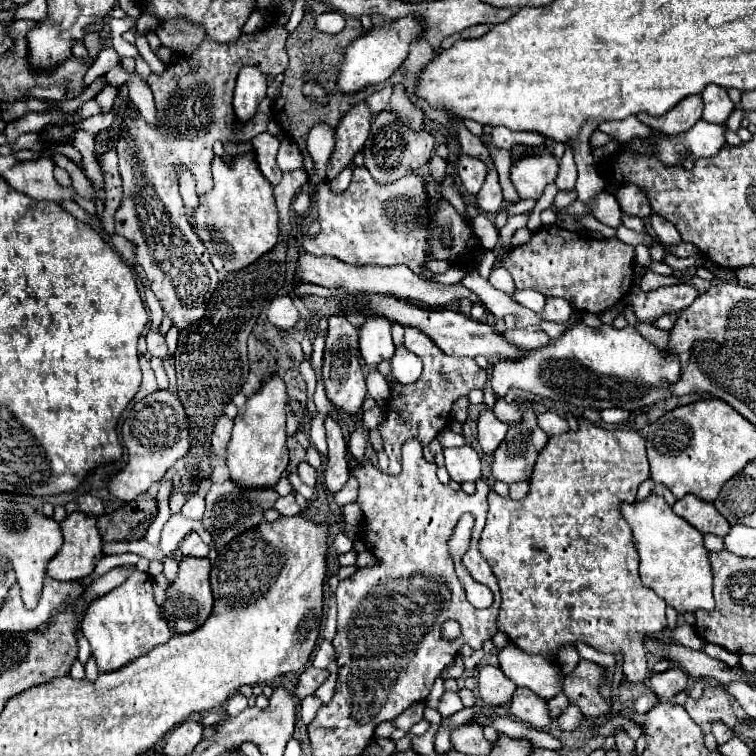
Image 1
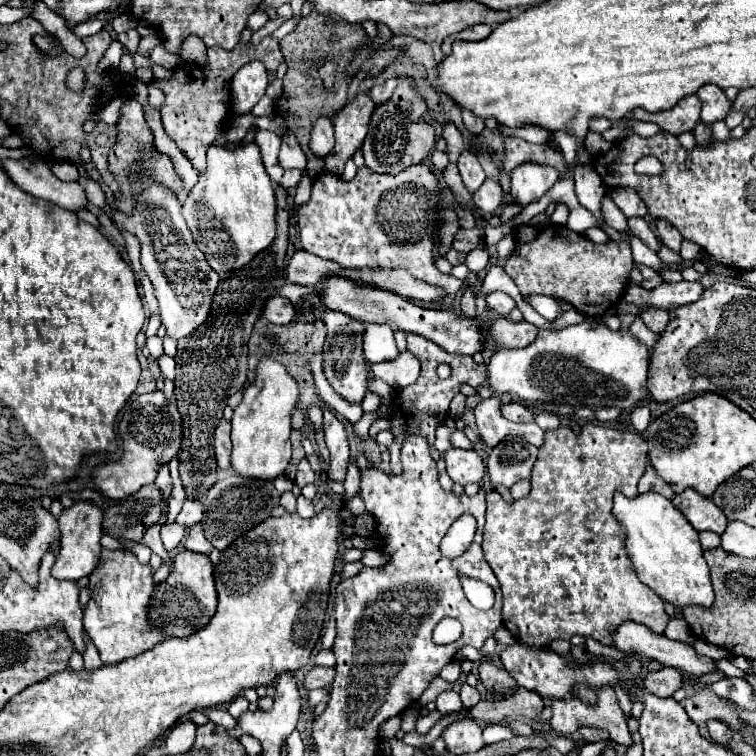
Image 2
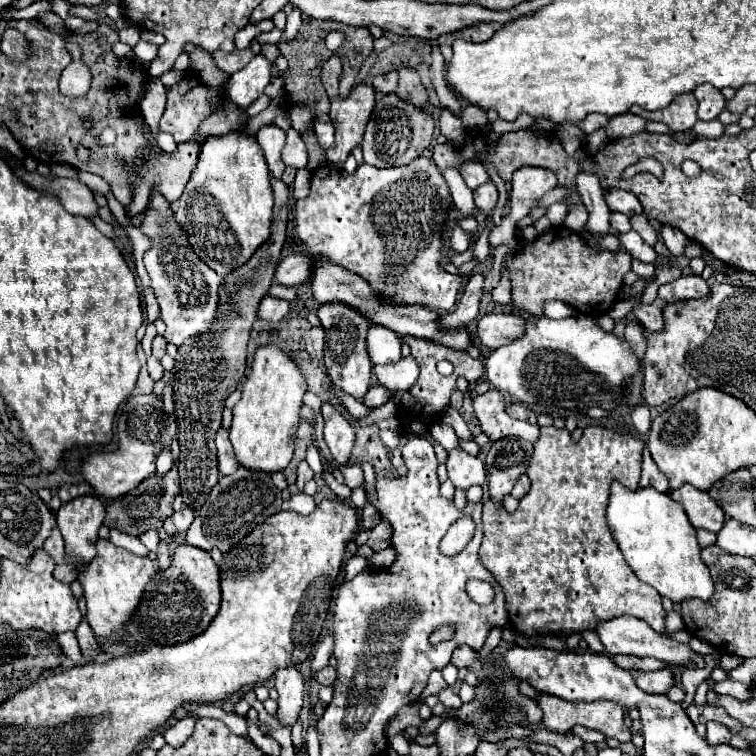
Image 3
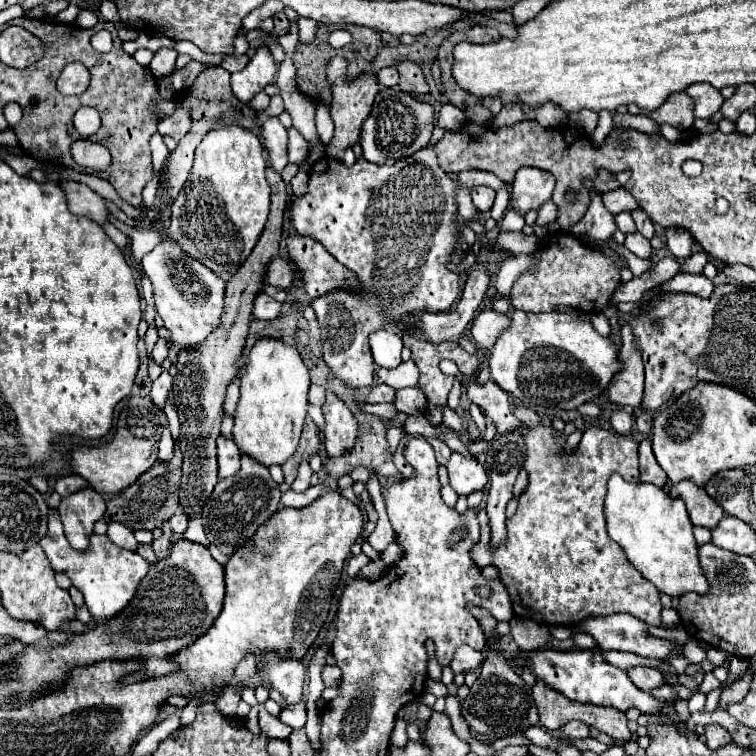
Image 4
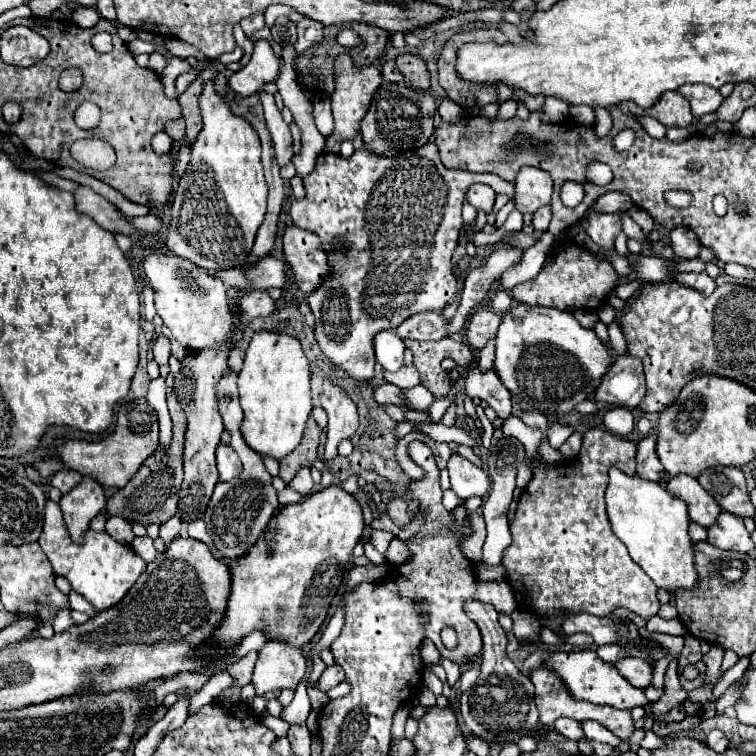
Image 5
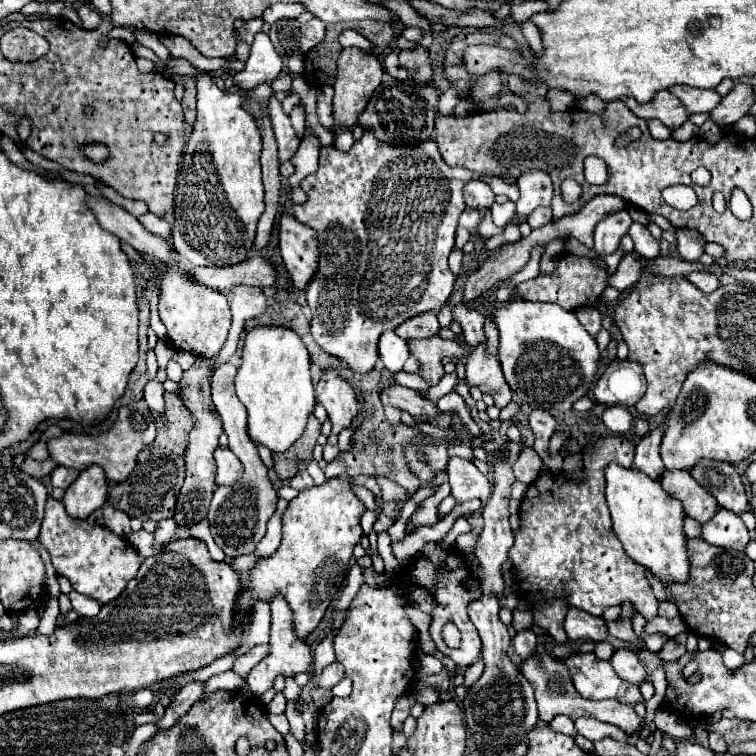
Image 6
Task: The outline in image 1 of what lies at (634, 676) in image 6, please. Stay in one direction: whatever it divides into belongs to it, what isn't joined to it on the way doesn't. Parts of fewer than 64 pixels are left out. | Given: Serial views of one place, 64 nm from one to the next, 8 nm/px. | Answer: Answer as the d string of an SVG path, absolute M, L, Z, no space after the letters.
M680 666L666 670L664 674L652 674L650 688L658 694L660 700L672 700L678 692L686 690L688 676Z

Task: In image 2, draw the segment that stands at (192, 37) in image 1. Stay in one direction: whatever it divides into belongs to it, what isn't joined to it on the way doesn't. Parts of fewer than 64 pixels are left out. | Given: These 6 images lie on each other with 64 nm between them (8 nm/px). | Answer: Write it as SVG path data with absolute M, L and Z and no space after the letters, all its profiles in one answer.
M186 38L186 42L182 42L182 50L180 50L180 58L184 58L186 62L194 62L194 64L204 64L204 52L206 52L206 44L200 38Z

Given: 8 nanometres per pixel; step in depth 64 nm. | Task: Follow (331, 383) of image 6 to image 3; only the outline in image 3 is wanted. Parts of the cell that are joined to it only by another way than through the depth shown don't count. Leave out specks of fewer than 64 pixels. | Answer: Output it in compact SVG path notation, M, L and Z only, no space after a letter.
M332 404L322 406L322 416L326 422L324 424L326 446L330 448L332 458L340 466L346 466L348 458L350 458L350 450L354 446L354 428Z

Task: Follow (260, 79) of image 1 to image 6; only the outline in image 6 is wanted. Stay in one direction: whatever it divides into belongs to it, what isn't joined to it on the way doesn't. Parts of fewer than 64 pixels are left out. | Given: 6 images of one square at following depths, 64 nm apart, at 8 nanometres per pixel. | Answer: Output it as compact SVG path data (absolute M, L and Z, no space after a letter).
M260 32L254 38L252 52L250 58L246 60L244 70L234 74L234 84L242 92L250 92L258 84L270 84L272 80L276 80L282 72L282 66L284 66L282 58L274 50L268 34Z

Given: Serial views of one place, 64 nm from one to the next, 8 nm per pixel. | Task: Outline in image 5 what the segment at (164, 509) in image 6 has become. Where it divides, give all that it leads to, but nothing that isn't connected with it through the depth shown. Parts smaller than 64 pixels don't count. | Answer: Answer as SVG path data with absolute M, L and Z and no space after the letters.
M168 394L168 408L174 422L174 438L170 450L158 448L138 470L138 474L124 488L120 488L114 496L108 498L108 506L106 506L108 516L122 516L132 524L142 524L142 526L164 524L168 518L174 516L178 506L176 494L180 492L180 484L182 484L182 446L184 446L186 418L174 394Z

